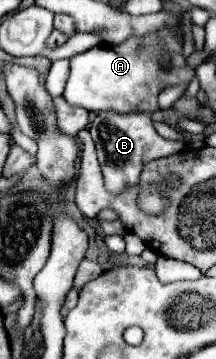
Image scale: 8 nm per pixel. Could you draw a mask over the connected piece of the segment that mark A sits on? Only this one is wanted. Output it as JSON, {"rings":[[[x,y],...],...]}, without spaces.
{"rings":[[[146,36],[140,40],[126,40],[120,46],[94,46],[82,54],[70,58],[70,76],[66,82],[64,98],[72,106],[82,106],[90,112],[112,108],[120,114],[126,112],[154,112],[158,110],[156,96],[162,88],[172,84],[190,82],[196,74],[186,66],[186,56],[180,54],[180,40],[172,40],[168,56],[172,56],[172,70],[162,72],[158,56],[152,60],[146,48]]]}

